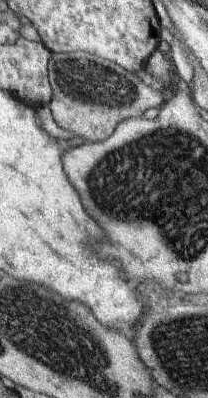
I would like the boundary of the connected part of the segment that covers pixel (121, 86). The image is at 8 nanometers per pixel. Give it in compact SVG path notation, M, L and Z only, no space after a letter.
M84 50L53 54L49 61L48 81L52 89L49 108L53 120L61 129L70 131L75 137L81 137L89 143L108 139L122 120L136 116L143 117L147 109L159 109L167 98L162 91L147 85L134 72L126 71L113 61L107 61Z

